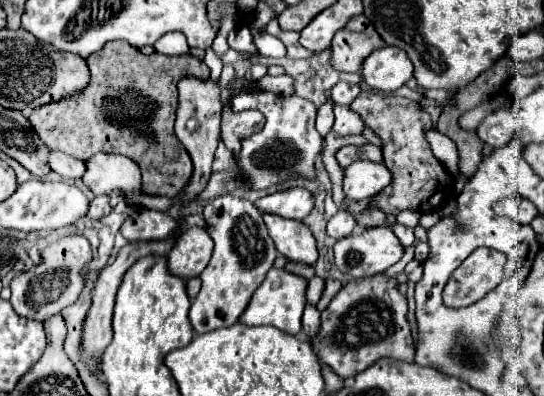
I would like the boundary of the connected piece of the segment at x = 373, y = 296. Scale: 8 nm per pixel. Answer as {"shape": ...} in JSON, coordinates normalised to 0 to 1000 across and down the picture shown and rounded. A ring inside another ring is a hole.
{"shape":[[[706,694],[640,715],[592,790],[588,841],[574,861],[577,886],[632,957],[665,942],[706,902],[761,917],[761,861],[746,785],[746,750],[732,740],[728,710],[713,710]]]}

